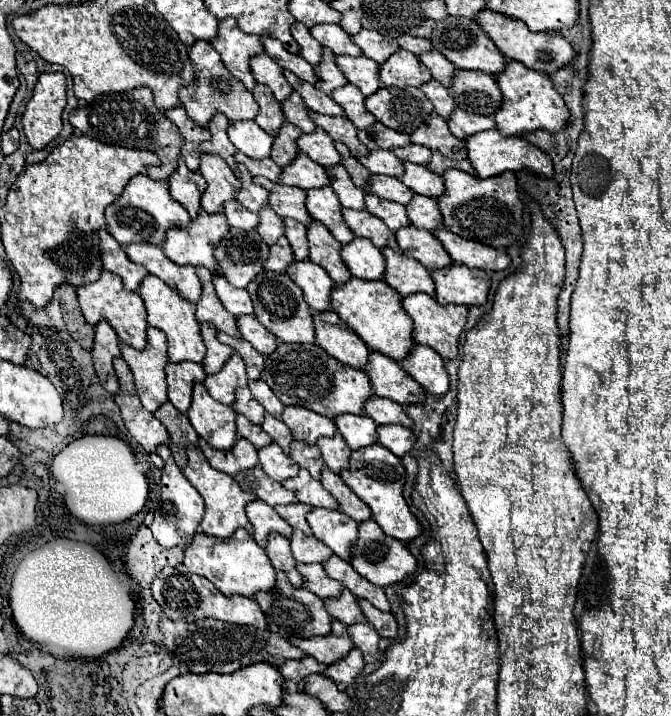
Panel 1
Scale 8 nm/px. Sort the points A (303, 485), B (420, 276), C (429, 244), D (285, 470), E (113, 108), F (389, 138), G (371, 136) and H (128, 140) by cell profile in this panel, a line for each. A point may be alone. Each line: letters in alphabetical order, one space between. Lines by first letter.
A
B
C
D
E H
F G

